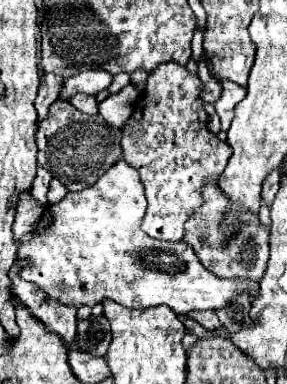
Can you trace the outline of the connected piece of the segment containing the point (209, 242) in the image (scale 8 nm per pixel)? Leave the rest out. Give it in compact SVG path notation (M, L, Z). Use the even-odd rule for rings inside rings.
M206 178L202 186L204 204L194 210L194 214L186 222L184 242L190 244L206 270L210 270L218 278L248 278L248 280L262 280L268 262L268 226L264 226L258 214L250 212L242 204L230 202L218 186L216 178ZM228 210L238 214L236 224L224 224L224 214Z

